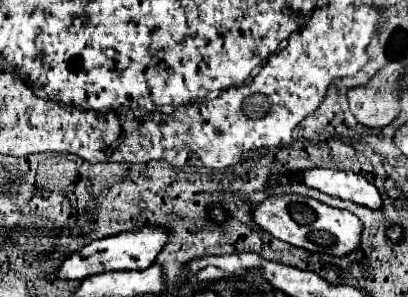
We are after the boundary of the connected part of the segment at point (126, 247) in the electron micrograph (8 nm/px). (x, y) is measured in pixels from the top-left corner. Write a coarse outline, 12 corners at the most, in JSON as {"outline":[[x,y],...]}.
{"outline":[[140,226],[74,252],[58,278],[146,270],[164,226]]}

